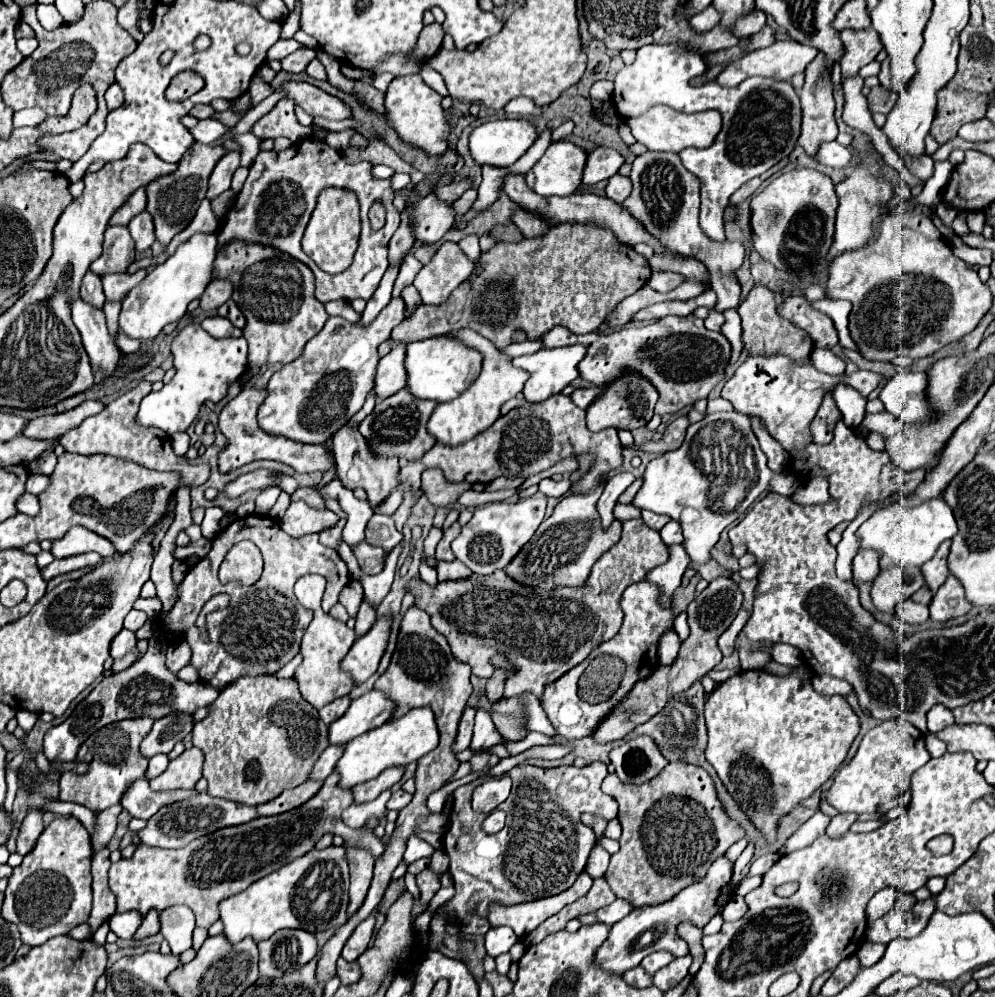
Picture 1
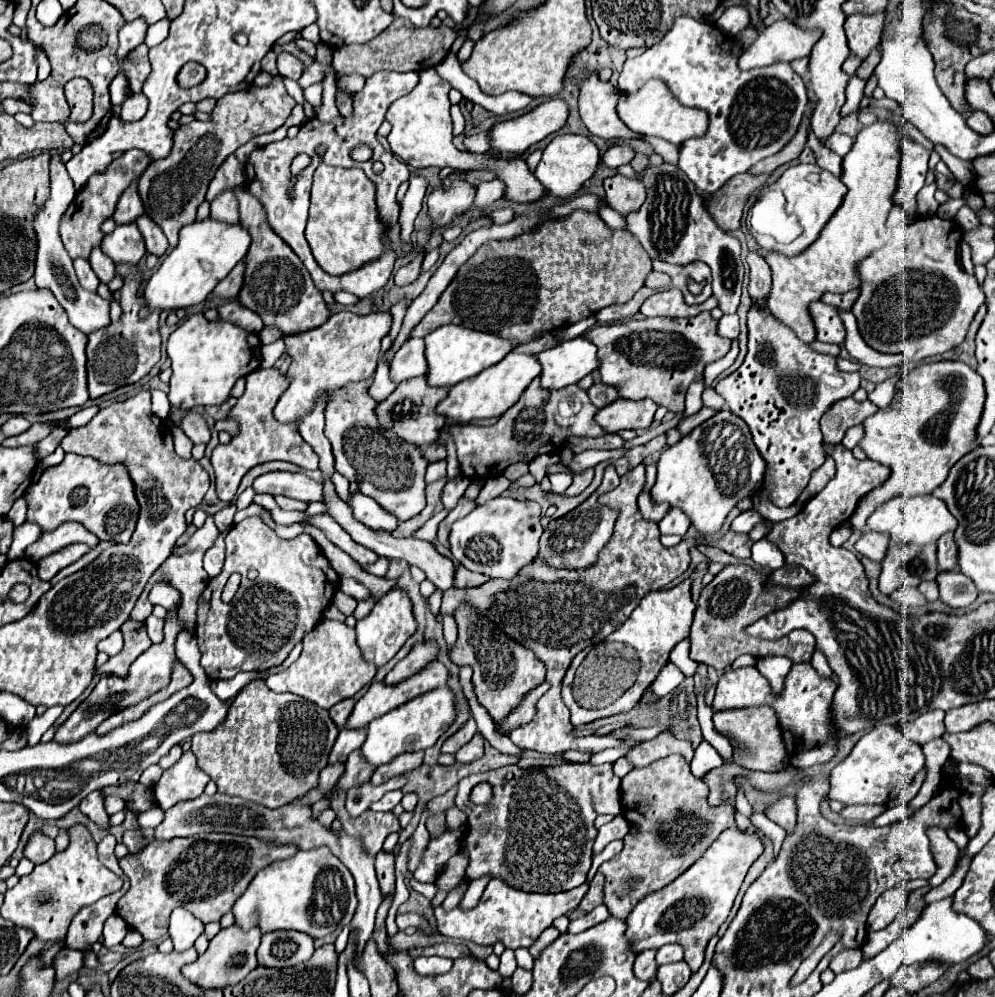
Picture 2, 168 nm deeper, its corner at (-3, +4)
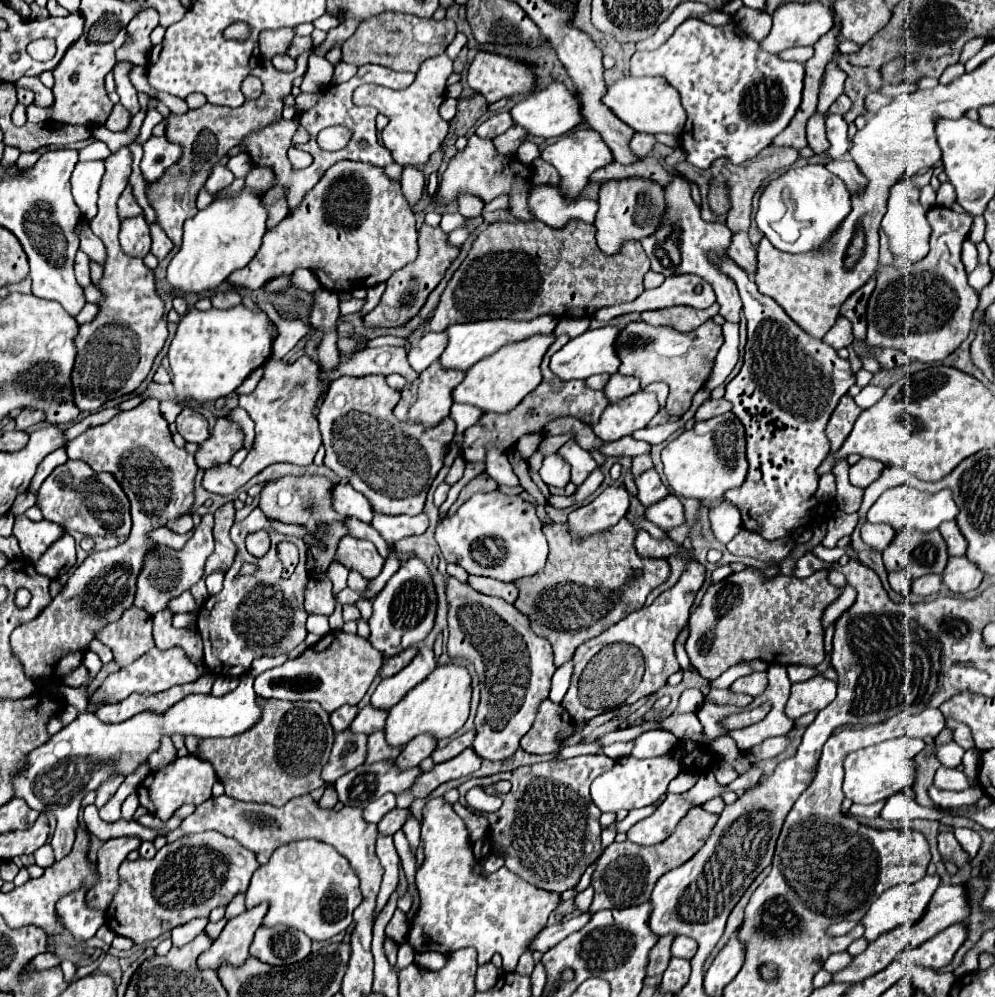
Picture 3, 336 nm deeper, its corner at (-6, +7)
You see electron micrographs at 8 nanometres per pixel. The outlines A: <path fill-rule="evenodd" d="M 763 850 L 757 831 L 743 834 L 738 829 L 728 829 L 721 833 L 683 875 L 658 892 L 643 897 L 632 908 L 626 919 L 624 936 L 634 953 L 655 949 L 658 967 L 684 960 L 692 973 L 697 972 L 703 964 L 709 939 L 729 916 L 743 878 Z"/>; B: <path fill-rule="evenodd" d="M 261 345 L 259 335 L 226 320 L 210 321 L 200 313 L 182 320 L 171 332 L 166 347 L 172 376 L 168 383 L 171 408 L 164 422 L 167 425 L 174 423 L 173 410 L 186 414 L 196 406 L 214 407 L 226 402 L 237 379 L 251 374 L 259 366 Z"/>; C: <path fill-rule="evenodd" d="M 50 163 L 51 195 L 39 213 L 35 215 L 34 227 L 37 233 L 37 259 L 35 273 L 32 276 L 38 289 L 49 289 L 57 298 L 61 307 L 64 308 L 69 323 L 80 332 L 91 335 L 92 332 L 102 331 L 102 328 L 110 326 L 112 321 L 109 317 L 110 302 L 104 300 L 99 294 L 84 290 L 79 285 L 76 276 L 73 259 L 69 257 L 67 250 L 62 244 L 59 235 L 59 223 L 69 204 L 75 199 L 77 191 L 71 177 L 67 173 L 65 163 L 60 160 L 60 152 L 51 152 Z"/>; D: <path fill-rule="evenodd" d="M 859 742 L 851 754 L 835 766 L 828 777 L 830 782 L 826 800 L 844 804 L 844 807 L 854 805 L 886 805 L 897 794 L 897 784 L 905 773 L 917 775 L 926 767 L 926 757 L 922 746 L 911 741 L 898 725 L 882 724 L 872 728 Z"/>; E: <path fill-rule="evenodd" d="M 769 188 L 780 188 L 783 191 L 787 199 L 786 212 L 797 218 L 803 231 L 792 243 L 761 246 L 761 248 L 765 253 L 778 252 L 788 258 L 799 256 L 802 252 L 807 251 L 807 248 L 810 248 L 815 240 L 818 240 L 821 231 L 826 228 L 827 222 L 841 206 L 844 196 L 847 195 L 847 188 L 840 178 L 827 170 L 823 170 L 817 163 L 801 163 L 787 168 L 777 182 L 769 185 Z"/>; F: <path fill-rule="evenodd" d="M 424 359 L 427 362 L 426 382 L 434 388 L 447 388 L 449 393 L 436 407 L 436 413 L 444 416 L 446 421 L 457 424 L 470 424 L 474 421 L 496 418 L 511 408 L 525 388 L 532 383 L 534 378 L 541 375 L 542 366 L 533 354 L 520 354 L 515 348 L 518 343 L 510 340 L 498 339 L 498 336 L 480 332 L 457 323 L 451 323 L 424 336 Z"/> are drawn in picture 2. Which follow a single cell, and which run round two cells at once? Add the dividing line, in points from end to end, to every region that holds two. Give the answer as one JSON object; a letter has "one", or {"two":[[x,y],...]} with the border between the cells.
{"A":{"two":[[656,951],[666,943],[675,942],[683,950],[684,959]]},"B":"one","C":"one","D":"one","E":"one","F":{"two":[[514,350],[509,351],[493,365],[471,377],[466,377],[449,389]]}}

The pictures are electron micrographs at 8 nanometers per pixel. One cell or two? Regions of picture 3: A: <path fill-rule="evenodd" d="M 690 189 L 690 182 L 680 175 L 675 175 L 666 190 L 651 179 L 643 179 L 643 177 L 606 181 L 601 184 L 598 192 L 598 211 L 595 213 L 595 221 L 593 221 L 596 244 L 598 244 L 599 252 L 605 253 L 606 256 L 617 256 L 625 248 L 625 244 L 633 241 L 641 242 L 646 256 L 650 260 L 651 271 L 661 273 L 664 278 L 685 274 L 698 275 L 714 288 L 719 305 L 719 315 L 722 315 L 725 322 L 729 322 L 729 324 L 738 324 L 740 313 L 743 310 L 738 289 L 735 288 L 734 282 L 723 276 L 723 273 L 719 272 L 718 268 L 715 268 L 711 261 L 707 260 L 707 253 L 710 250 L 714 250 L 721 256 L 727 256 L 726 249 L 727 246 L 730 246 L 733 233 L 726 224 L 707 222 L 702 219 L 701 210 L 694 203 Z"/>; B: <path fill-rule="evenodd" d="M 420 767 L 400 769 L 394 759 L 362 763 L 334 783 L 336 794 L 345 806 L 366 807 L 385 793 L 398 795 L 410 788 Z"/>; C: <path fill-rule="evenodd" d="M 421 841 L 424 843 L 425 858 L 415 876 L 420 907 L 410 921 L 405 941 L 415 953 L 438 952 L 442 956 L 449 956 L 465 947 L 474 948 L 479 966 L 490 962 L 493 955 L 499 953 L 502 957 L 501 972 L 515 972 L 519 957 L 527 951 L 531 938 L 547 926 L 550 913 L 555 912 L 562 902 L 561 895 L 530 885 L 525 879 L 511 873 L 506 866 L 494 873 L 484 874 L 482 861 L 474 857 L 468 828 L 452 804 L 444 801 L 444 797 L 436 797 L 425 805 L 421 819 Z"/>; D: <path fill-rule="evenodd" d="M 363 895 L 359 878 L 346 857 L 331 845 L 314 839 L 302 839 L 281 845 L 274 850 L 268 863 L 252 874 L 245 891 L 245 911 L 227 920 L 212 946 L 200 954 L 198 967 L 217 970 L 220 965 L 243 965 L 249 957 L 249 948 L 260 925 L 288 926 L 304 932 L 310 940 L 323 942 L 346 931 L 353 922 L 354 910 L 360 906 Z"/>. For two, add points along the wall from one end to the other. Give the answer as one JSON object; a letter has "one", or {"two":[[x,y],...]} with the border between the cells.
{"A":{"two":[[665,190],[666,207],[661,224],[652,235],[644,237],[641,241]]},"B":"one","C":"one","D":{"two":[[247,908],[266,901],[268,907],[262,920],[263,924]]}}

